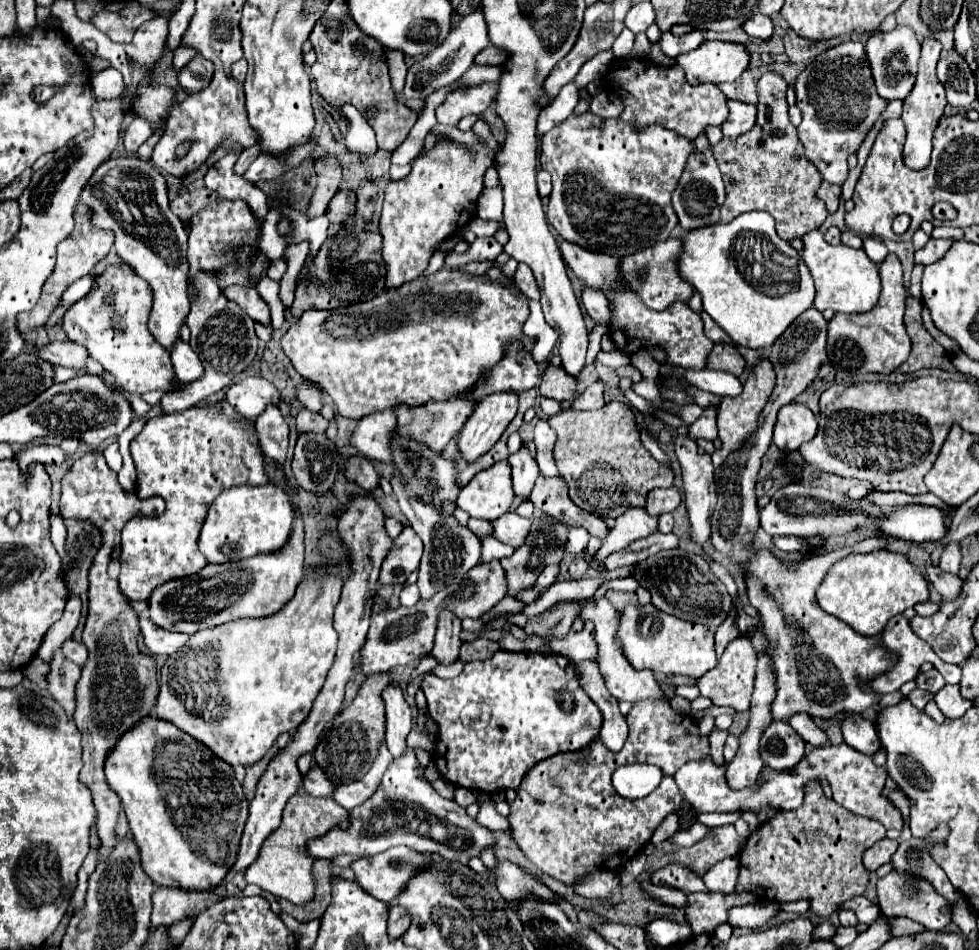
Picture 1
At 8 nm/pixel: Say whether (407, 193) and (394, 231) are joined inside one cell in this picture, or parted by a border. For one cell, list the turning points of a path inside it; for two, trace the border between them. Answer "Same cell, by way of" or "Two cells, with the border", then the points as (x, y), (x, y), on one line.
Same cell, by way of (402, 224)

